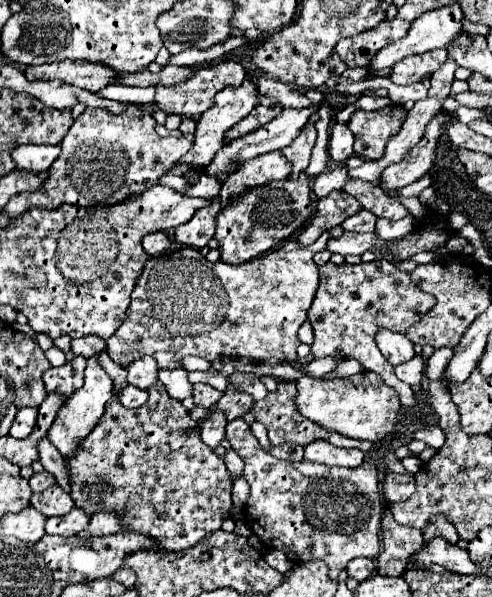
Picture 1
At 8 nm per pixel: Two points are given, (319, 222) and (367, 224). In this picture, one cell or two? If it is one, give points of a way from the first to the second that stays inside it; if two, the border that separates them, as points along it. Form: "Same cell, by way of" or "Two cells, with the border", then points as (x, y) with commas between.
Two cells, with the border (341, 225), (343, 224), (343, 221), (346, 221), (349, 217), (355, 215), (355, 213), (361, 211), (362, 208)

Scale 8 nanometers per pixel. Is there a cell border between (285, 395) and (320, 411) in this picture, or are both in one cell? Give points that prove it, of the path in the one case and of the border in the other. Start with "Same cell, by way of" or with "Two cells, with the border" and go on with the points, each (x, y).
Two cells, with the border (295, 382), (298, 391), (295, 403), (299, 413), (307, 417), (308, 420), (314, 421), (317, 425), (321, 425), (321, 427), (336, 431), (350, 438)

